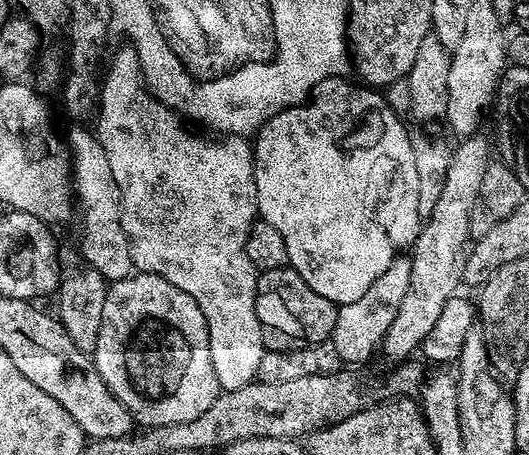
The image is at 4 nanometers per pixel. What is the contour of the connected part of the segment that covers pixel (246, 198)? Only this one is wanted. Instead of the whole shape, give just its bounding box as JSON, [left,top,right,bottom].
[96,45,267,391]

